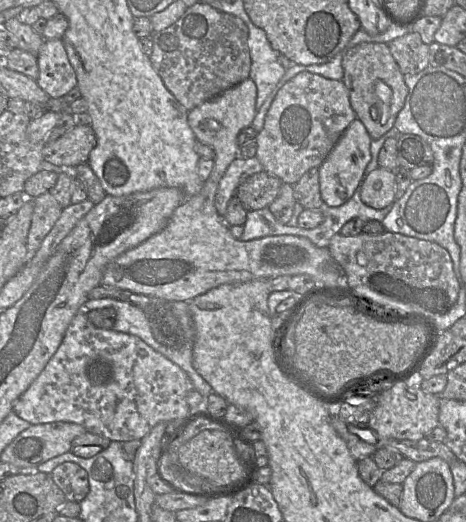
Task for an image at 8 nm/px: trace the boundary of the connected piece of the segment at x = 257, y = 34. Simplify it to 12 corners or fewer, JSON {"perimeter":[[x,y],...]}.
{"perimeter":[[249,16],[250,78],[263,105],[286,72]]}

